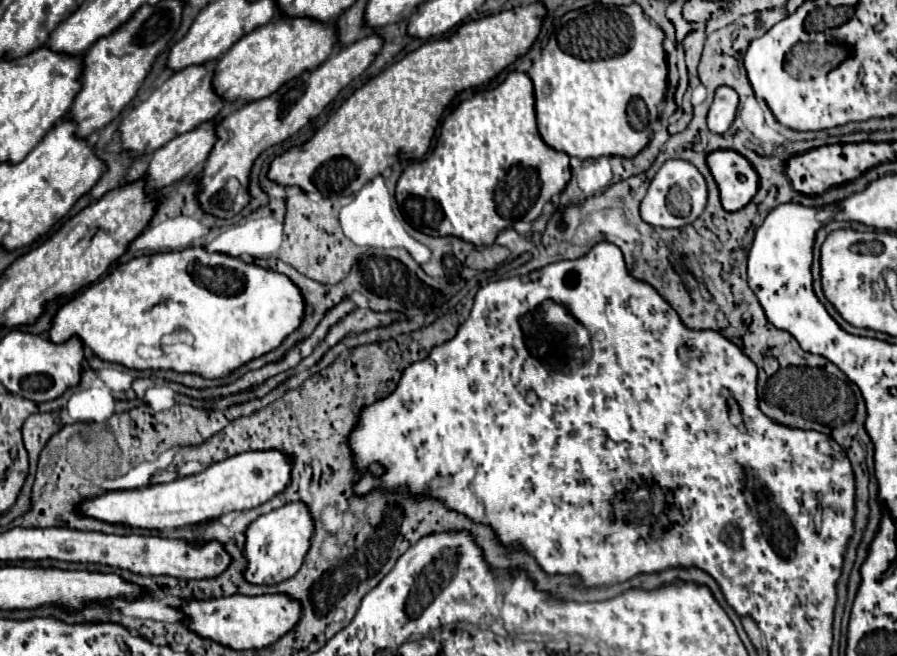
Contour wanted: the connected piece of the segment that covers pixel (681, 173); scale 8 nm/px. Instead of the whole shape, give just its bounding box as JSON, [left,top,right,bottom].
[640,159,708,229]

